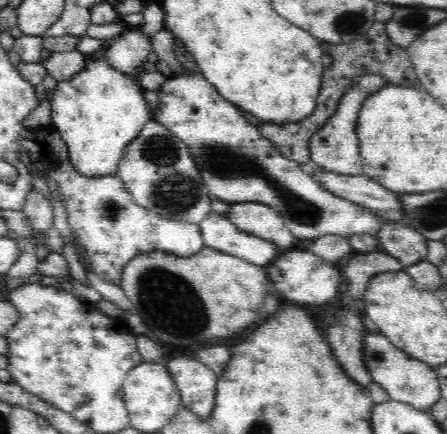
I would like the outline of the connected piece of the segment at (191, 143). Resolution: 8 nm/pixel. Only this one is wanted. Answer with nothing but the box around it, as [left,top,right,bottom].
[152,70,382,241]

